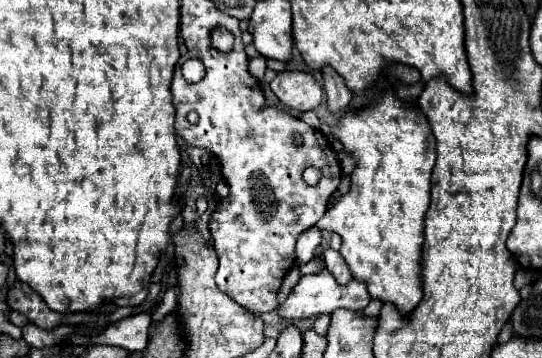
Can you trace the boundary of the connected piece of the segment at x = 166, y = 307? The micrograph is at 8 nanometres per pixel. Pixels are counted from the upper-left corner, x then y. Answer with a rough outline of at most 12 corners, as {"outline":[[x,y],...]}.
{"outline":[[174,289],[164,295],[162,305],[154,311],[152,321],[160,321],[178,305]]}

